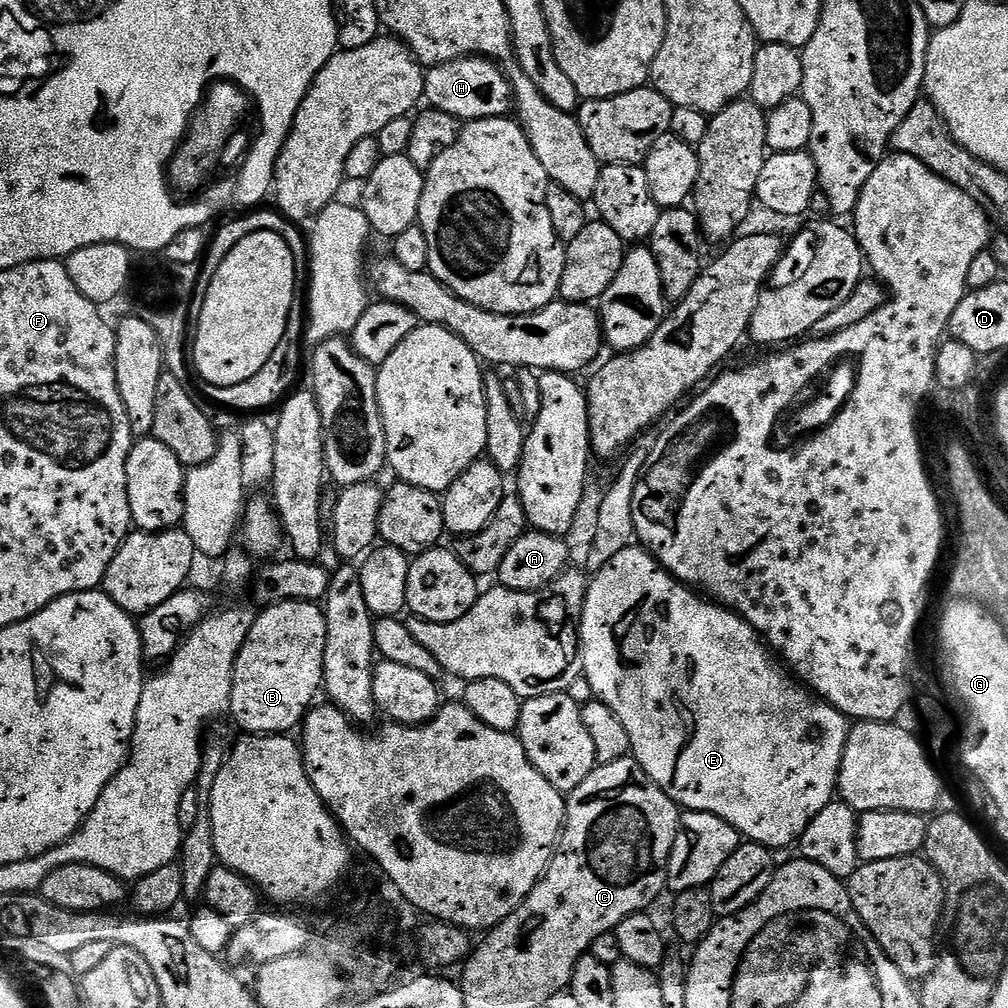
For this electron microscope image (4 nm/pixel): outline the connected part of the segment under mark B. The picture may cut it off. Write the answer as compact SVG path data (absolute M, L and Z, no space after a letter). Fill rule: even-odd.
M287 600L281 604L267 605L257 615L254 626L250 626L248 641L242 646L242 650L236 659L236 665L232 671L232 697L230 698L230 717L241 728L244 734L288 734L292 727L299 725L310 709L317 703L316 695L321 695L324 686L324 655L326 654L326 618L324 609L319 603L311 604L305 600Z

